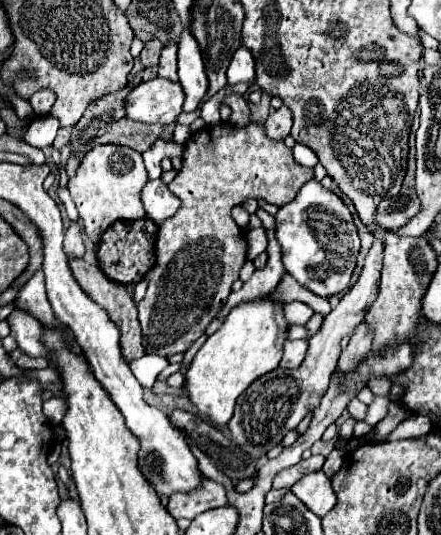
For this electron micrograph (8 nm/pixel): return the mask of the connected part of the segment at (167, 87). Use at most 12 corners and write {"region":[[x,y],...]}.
{"region":[[156,77],[124,99],[134,121],[176,125],[180,83]]}

